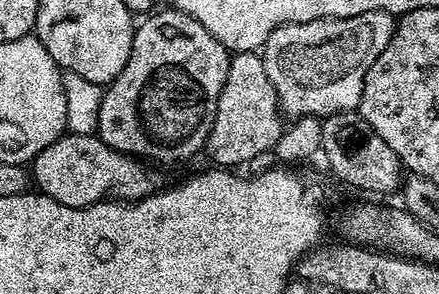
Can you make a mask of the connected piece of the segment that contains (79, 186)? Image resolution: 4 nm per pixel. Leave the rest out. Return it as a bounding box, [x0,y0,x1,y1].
[31,132,159,208]

